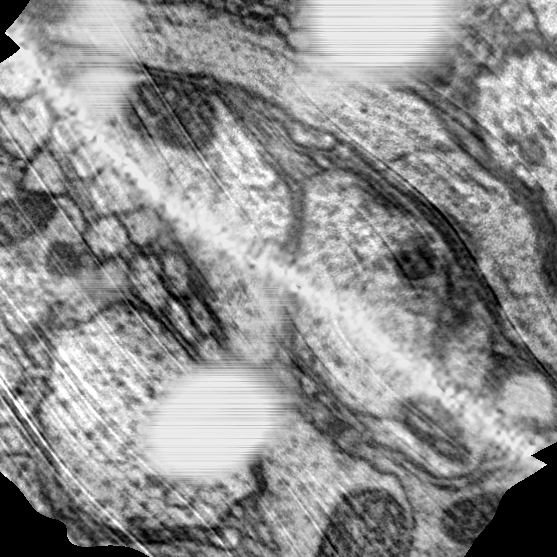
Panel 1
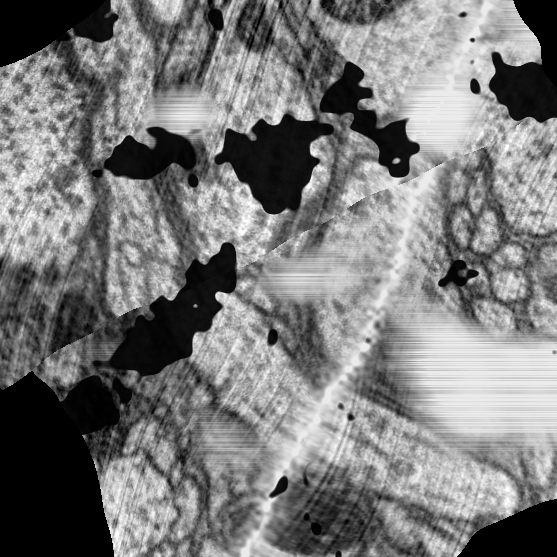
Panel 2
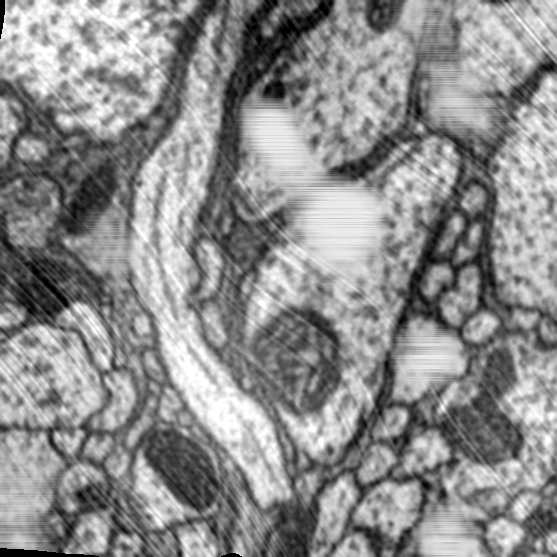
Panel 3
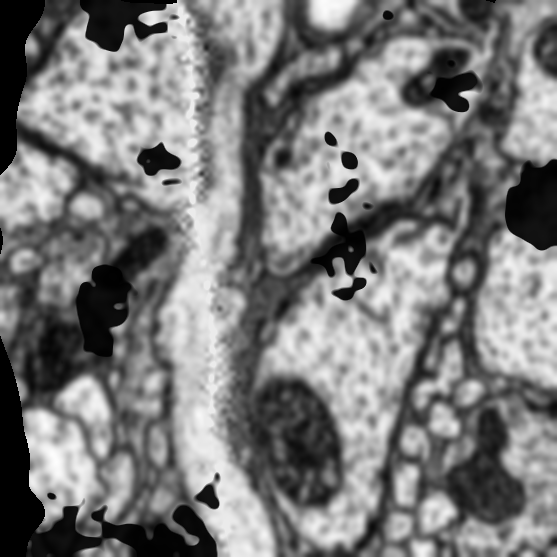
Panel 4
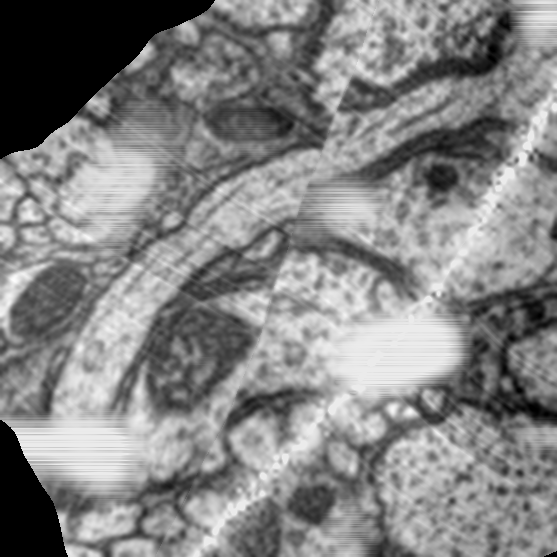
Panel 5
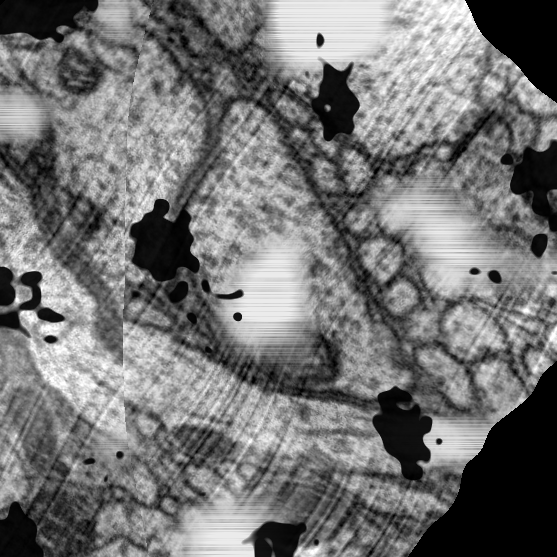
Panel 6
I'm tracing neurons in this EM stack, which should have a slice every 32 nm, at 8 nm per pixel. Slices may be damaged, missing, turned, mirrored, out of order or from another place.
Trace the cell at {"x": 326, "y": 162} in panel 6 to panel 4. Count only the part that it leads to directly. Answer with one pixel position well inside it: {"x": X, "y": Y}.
{"x": 427, "y": 389}

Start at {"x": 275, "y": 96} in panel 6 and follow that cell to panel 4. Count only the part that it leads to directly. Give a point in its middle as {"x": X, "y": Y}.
{"x": 465, "y": 274}

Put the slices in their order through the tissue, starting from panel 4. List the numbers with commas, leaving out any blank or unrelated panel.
4, 3, 5, 1, 2, 6

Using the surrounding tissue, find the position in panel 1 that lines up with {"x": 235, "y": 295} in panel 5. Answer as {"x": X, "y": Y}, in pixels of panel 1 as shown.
{"x": 241, "y": 127}

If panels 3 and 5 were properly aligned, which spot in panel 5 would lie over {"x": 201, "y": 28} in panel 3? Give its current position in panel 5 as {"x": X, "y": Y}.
{"x": 455, "y": 76}

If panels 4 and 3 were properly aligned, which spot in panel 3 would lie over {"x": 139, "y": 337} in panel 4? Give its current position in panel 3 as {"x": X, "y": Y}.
{"x": 123, "y": 282}

